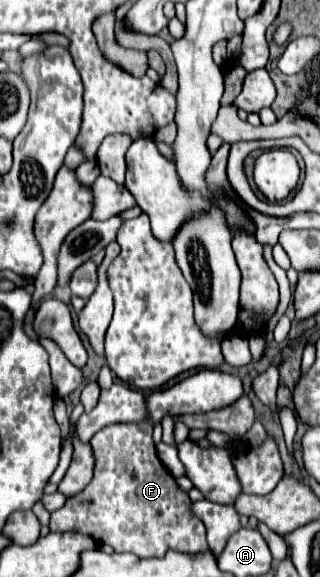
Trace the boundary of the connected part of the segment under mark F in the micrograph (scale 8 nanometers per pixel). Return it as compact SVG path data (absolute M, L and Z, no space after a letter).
M149 422L101 428L91 438L97 460L95 476L83 492L71 496L57 512L51 512L51 532L81 532L97 544L109 544L115 552L131 552L139 558L161 558L167 550L205 552L205 526L191 514L187 492L179 490L175 478L157 458L151 432L153 424Z

